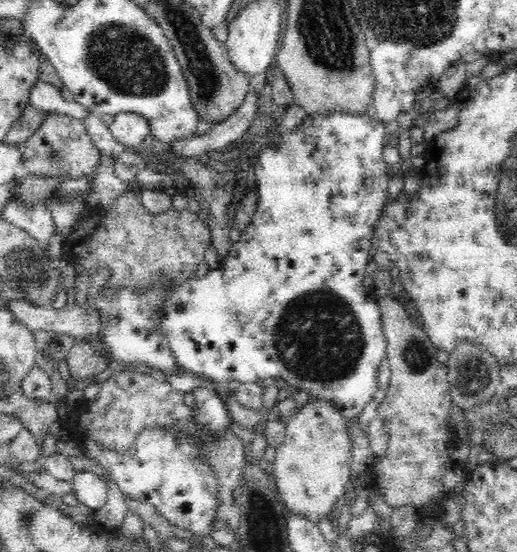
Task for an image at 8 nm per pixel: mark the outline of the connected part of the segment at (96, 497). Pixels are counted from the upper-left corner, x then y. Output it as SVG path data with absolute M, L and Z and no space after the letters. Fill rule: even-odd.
M81 471L73 476L73 492L80 503L93 510L103 507L108 500L107 481L94 472Z

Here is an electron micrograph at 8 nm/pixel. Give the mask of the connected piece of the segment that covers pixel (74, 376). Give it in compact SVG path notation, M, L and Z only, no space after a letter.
M81 342L66 352L65 360L68 364L70 377L68 380L80 380L93 378L100 372L104 372L110 365L100 356L98 348Z

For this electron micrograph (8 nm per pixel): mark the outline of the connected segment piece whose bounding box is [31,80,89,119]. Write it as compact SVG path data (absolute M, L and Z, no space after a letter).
M42 80L35 84L31 92L31 105L34 108L43 110L45 113L67 113L78 119L84 118L89 112L83 104L75 100L70 102L66 101L57 86Z

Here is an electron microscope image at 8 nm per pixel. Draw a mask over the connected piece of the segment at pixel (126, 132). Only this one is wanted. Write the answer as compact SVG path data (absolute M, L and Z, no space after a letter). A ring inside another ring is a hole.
M124 113L116 115L109 126L112 139L125 149L138 151L140 144L150 135L148 121L140 115Z

